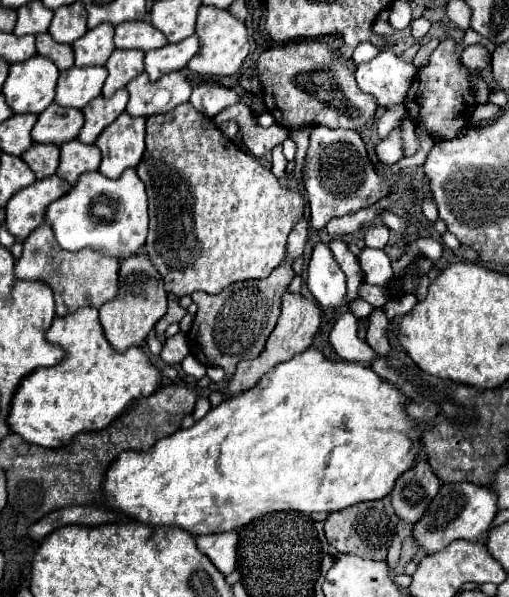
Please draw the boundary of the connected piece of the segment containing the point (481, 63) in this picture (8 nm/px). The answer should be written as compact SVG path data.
M468 45L460 57L464 67L468 67L470 71L482 71L490 65L490 53L482 45Z

